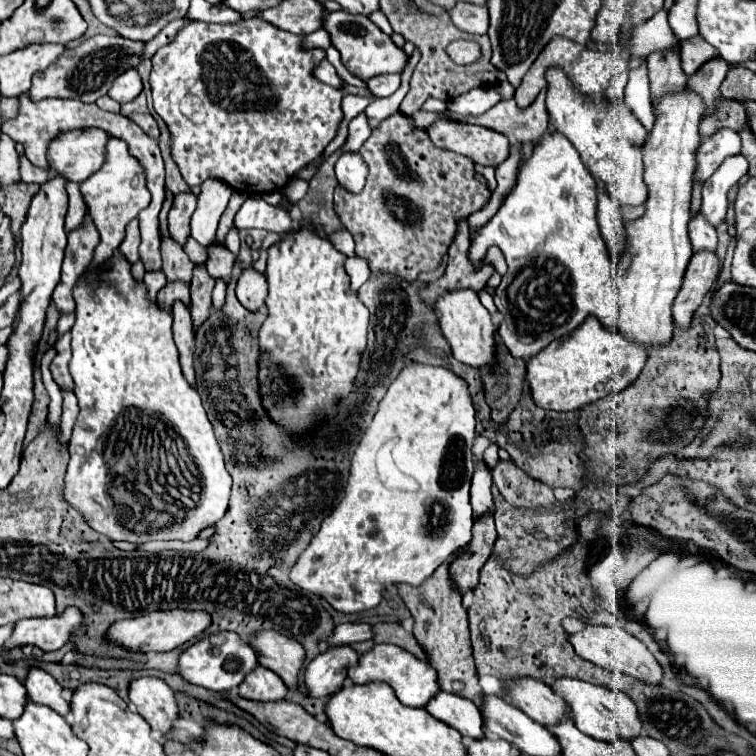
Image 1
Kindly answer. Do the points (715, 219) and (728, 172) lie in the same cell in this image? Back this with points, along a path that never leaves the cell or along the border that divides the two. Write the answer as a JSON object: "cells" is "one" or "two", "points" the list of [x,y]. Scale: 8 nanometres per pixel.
{"cells":"one","points":[[717,215],[716,187]]}

